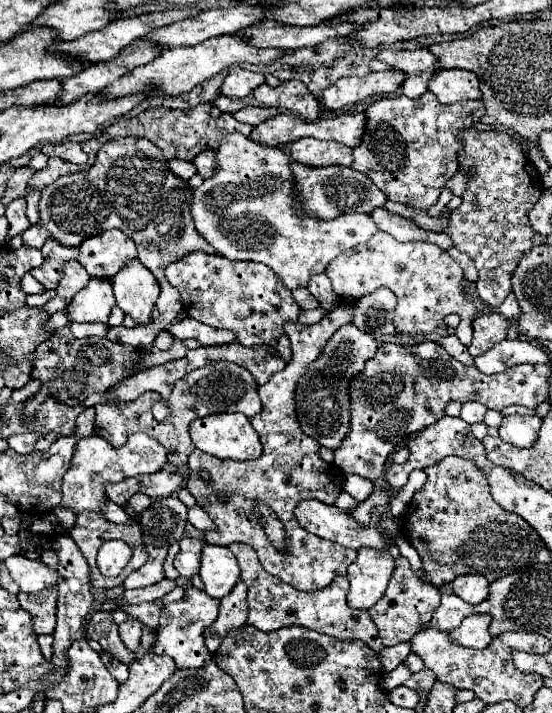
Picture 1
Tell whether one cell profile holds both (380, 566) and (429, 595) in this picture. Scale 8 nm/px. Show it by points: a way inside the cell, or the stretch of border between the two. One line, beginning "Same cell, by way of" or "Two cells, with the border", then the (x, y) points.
Two cells, with the border (368, 610), (379, 602), (380, 599), (383, 599), (388, 583), (392, 578), (392, 573), (396, 568), (395, 558)

